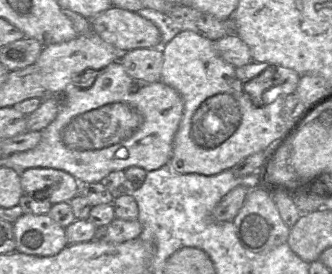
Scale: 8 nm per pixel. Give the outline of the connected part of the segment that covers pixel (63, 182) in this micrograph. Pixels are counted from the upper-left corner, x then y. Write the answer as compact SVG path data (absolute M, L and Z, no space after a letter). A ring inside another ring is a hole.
M30 168L19 171L23 195L35 195L51 204L69 203L82 188L70 174L57 169Z

